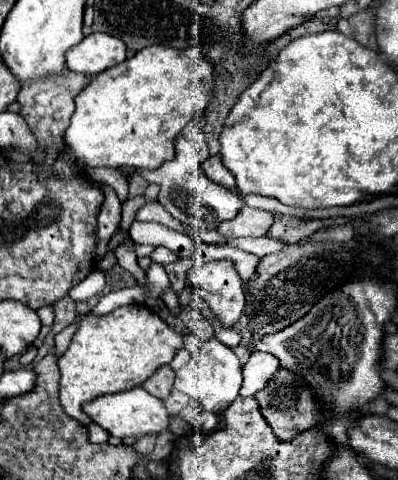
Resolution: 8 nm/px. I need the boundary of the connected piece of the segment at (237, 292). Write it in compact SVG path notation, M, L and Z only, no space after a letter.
M212 260L194 266L188 272L188 282L210 304L212 312L224 326L234 326L244 312L244 286L230 260Z

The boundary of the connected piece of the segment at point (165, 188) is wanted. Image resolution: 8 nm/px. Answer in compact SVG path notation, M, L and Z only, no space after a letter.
M180 134L176 138L176 158L170 162L164 162L156 170L140 170L140 174L148 180L160 186L158 202L182 224L192 228L218 228L220 222L232 220L244 206L238 190L222 188L220 184L208 180L208 176L202 170L202 154L198 154L198 144L188 134Z

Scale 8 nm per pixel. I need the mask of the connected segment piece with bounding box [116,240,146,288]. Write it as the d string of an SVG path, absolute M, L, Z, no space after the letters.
M126 240L122 246L118 246L116 258L118 258L118 264L120 264L122 268L126 268L130 274L134 274L138 286L144 288L144 286L146 286L146 272L138 266L136 254L134 254L134 250L132 250L132 242L130 242L130 240Z

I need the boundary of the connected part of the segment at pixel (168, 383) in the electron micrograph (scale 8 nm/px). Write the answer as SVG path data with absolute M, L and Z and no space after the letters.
M162 366L160 370L154 372L154 376L150 376L150 378L142 384L142 388L144 388L146 392L150 392L152 396L164 400L164 398L170 394L172 384L174 384L174 370L172 370L170 366Z

